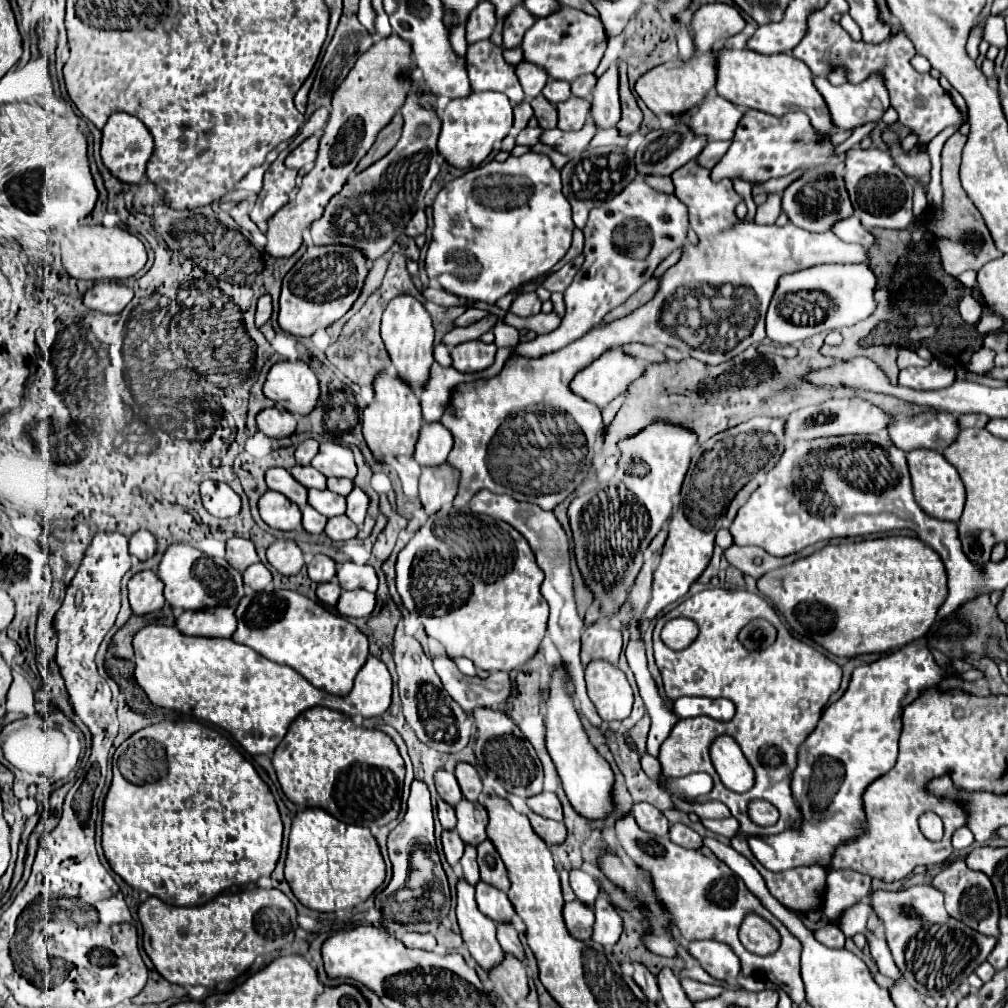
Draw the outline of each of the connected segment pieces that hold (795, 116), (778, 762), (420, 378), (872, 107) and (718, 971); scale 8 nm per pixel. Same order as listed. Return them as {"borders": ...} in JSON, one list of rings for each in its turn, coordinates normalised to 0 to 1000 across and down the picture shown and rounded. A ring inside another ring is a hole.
{"borders":[[[[740,109],[736,123],[732,123],[730,127],[724,149],[720,151],[716,161],[708,165],[708,177],[736,177],[742,181],[760,181],[764,177],[784,173],[790,167],[812,165],[823,155],[823,135],[810,133],[800,113],[784,111],[776,117],[770,117],[752,109]]],[[[706,583],[706,585],[696,585],[692,589],[688,589],[687,593],[679,595],[677,599],[673,599],[669,605],[665,605],[661,611],[655,611],[649,623],[649,653],[651,653],[651,661],[657,669],[657,677],[659,677],[659,688],[663,694],[673,694],[677,690],[700,690],[700,692],[722,692],[728,696],[730,700],[730,708],[724,716],[710,716],[704,714],[702,710],[694,710],[694,712],[687,712],[687,714],[673,714],[669,724],[665,726],[665,730],[659,734],[657,742],[655,742],[655,758],[661,770],[673,772],[673,770],[681,770],[685,766],[700,766],[706,770],[708,774],[708,782],[698,788],[692,790],[692,794],[714,794],[718,796],[726,810],[734,815],[734,827],[774,827],[780,821],[782,823],[792,823],[796,817],[796,806],[790,800],[790,794],[786,790],[786,782],[784,782],[784,774],[786,774],[786,766],[790,762],[792,756],[792,742],[796,740],[796,736],[804,730],[804,726],[808,726],[813,710],[815,710],[815,702],[819,700],[821,692],[825,687],[831,685],[831,659],[825,657],[823,653],[819,653],[817,649],[813,649],[812,645],[808,645],[806,641],[790,635],[774,617],[772,607],[768,605],[768,601],[756,593],[754,589],[746,589],[740,585],[718,585],[718,583]],[[667,613],[685,613],[692,619],[694,629],[692,633],[679,645],[665,645],[657,635],[655,635],[655,625],[659,621],[659,617],[667,615]],[[750,613],[758,613],[758,615],[770,615],[772,617],[772,633],[766,641],[758,643],[758,645],[740,645],[734,635],[732,635],[732,627],[746,615]],[[712,730],[726,730],[732,740],[736,742],[740,754],[744,756],[744,760],[750,764],[750,780],[744,786],[738,788],[726,788],[726,784],[722,784],[712,768],[708,768],[708,760],[704,754],[704,740]],[[744,792],[758,792],[762,796],[766,796],[772,806],[774,806],[774,813],[768,819],[762,821],[754,821],[750,817],[746,817],[742,813],[740,808],[740,798]]],[[[409,294],[391,296],[379,313],[377,331],[395,373],[409,385],[421,385],[427,375],[427,363],[431,361],[429,339],[432,333],[430,320],[423,306]]],[[[867,75],[863,79],[857,79],[855,83],[849,83],[849,85],[845,85],[845,83],[825,85],[819,77],[808,77],[808,83],[810,83],[812,91],[815,91],[827,123],[831,127],[835,127],[835,129],[847,129],[847,127],[851,127],[855,123],[871,121],[875,117],[875,113],[883,105],[883,97],[881,97],[879,85],[875,83],[875,77],[873,75]]],[[[708,933],[685,935],[683,944],[710,972],[726,974],[734,966],[734,952],[724,944],[724,940],[720,940],[720,937]]]]}

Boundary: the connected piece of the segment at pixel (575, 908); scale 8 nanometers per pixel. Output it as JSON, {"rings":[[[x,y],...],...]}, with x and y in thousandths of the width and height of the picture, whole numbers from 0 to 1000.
{"rings":[[[575,893],[560,897],[560,915],[563,925],[573,933],[585,933],[587,917],[589,917],[589,903],[579,899]]]}

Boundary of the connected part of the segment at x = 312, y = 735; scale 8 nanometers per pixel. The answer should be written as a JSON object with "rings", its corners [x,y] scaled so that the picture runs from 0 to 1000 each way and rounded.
{"rings":[[[321,700],[300,706],[272,744],[270,758],[288,796],[319,802],[337,815],[363,821],[383,819],[397,806],[401,754],[393,738],[377,724],[353,720],[339,706]]]}

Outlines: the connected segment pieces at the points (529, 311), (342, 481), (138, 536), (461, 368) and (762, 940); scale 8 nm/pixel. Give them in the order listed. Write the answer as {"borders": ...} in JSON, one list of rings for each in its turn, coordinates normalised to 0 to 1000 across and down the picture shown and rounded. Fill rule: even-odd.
{"borders":[[[[520,290],[510,296],[506,310],[512,313],[528,313],[528,312],[536,310],[536,304],[538,304],[538,300],[532,290]]],[[[325,474],[325,486],[327,488],[333,488],[337,492],[345,492],[347,486],[349,486],[349,476],[345,474]]],[[[137,526],[137,528],[133,528],[129,532],[129,544],[127,546],[129,546],[129,550],[133,554],[137,554],[139,558],[143,558],[143,556],[147,556],[147,554],[153,552],[153,548],[155,548],[155,536],[153,536],[153,532],[147,526]]],[[[466,337],[450,343],[446,347],[450,365],[454,369],[478,369],[490,359],[492,341],[480,341],[476,337]]],[[[744,907],[734,921],[734,935],[740,942],[750,946],[764,946],[770,940],[770,925],[760,913]]]]}

